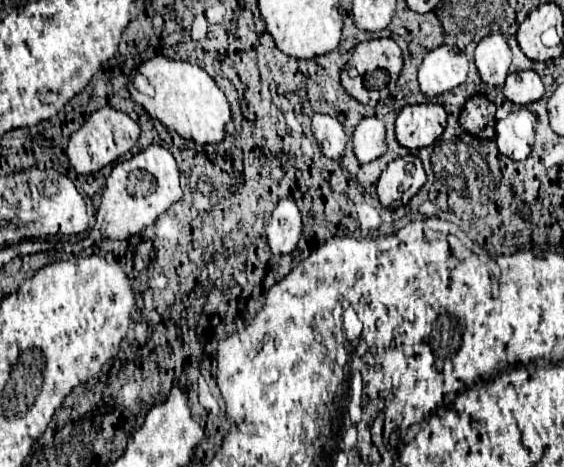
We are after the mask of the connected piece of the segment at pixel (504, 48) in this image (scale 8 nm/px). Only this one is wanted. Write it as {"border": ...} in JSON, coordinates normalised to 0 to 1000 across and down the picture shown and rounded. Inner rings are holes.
{"border":[[[869,73],[855,81],[844,99],[840,128],[855,176],[869,184],[890,184],[908,133],[908,107],[901,99],[901,86],[890,73]]]}

